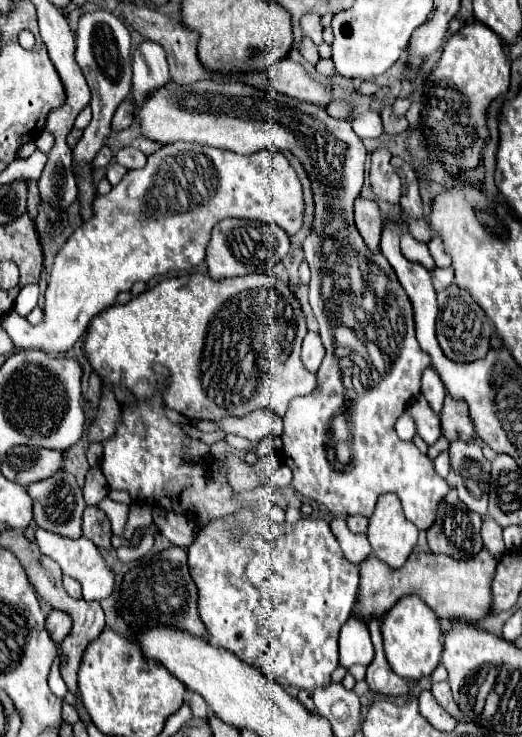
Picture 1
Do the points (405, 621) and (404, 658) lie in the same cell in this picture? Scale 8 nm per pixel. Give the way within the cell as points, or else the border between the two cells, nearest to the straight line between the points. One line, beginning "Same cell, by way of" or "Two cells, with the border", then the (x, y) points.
Same cell, by way of (406, 641)

